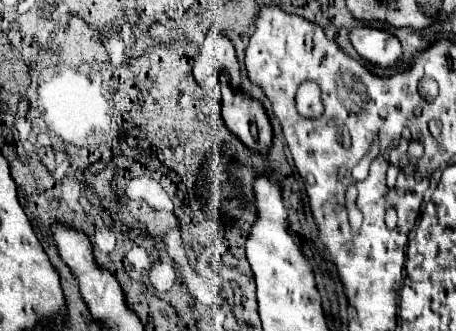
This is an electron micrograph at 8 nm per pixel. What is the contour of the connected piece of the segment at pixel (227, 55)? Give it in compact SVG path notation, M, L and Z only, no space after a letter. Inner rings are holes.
M211 26L203 38L203 44L199 46L199 54L193 60L193 76L199 84L215 84L215 74L219 74L221 68L225 68L231 74L231 82L239 86L241 74L233 44L225 34Z

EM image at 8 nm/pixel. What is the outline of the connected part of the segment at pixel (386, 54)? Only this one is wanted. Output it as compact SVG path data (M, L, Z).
M371 26L353 28L349 32L349 40L365 60L381 66L397 66L401 58L399 40L385 30L377 30Z

